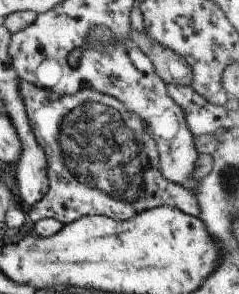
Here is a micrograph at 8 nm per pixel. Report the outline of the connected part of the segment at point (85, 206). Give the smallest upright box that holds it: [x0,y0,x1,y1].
[18,80,199,225]

